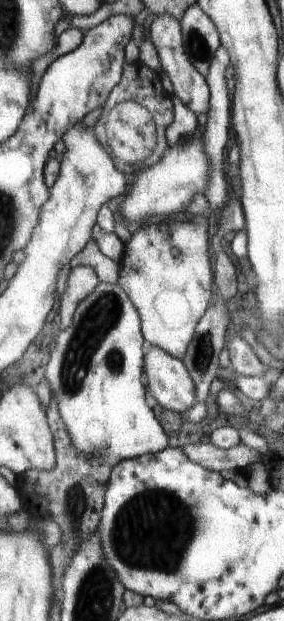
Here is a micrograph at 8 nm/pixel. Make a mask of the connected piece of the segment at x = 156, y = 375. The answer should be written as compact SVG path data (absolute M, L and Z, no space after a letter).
M150 346L150 350L146 352L145 361L146 384L155 403L160 404L161 408L178 412L178 414L188 412L196 404L196 394L194 394L192 378L181 359L174 358L162 348Z

